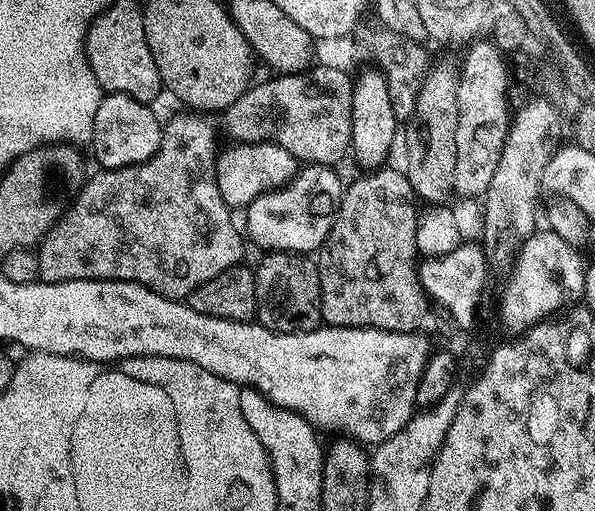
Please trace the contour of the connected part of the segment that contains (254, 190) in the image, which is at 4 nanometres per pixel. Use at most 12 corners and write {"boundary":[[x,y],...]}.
{"boundary":[[241,142],[216,156],[218,192],[229,208],[296,177],[276,142]]}

